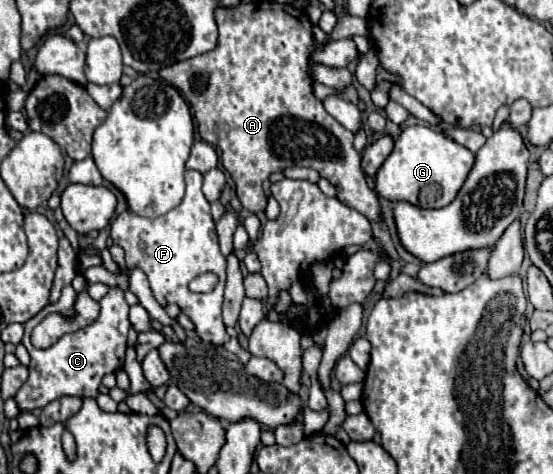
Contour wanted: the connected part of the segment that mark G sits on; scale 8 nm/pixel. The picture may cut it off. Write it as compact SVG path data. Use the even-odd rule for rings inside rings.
M413 125L401 131L395 149L379 167L375 175L375 193L393 203L407 201L421 209L439 209L455 199L473 167L473 161L475 155L469 149L447 139L441 131Z

